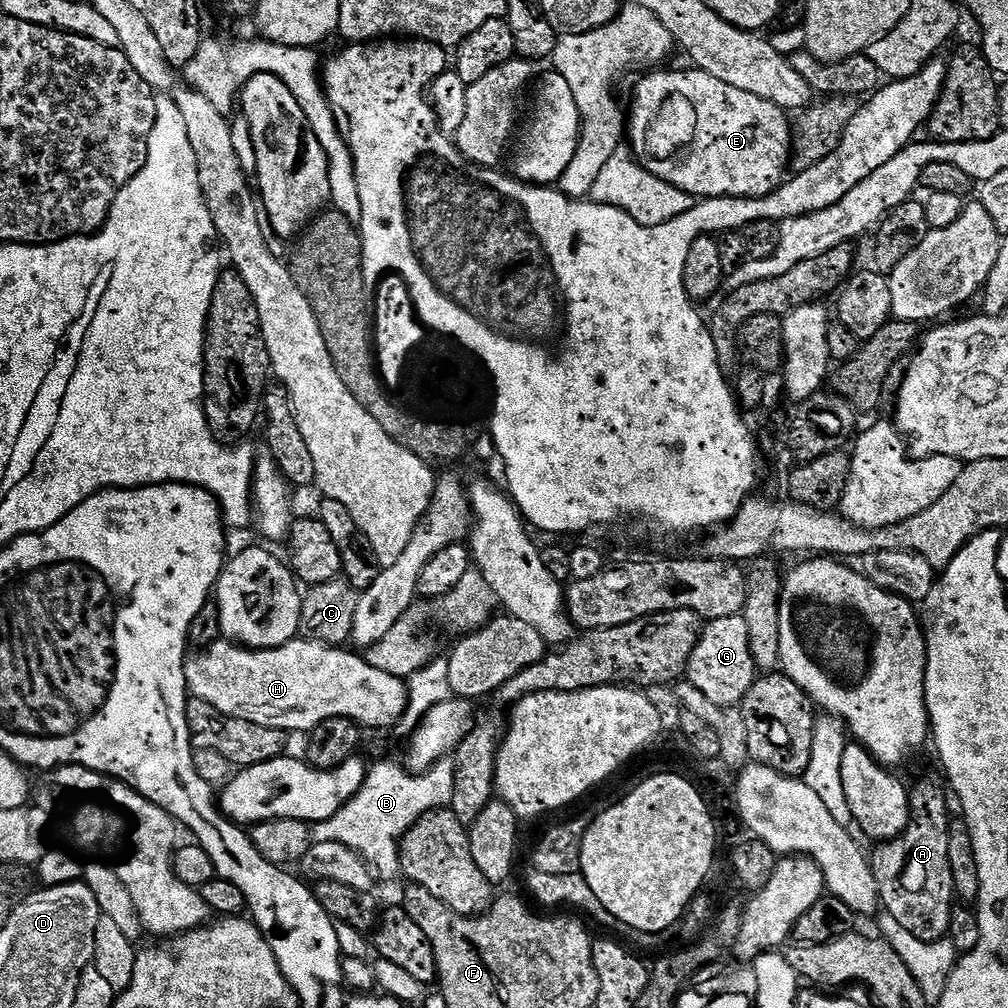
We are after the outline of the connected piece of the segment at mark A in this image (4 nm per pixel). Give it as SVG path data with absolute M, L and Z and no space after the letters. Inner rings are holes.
M920 780L910 792L912 816L906 830L898 838L885 840L875 845L876 853L871 853L870 863L880 894L880 904L885 913L892 915L898 925L918 940L931 943L947 937L952 909L955 903L953 875L950 869L950 834L952 818L948 816L948 800L944 792L932 780Z

